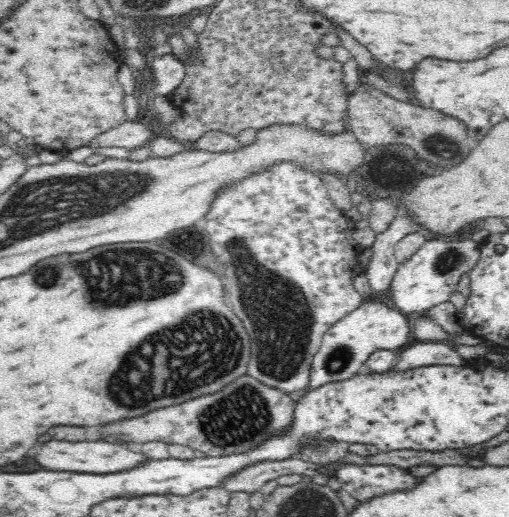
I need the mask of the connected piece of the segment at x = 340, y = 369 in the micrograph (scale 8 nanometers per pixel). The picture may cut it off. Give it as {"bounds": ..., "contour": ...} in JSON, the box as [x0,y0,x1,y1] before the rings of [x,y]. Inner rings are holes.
{"bounds":[305,302,408,391],"contour":[[[363,302],[358,309],[354,309],[330,326],[322,336],[320,349],[314,355],[310,371],[310,387],[306,387],[305,391],[326,383],[346,381],[361,374],[362,367],[365,367],[366,361],[374,351],[393,350],[407,345],[408,333],[408,320],[400,312],[388,308],[384,303]]]}

